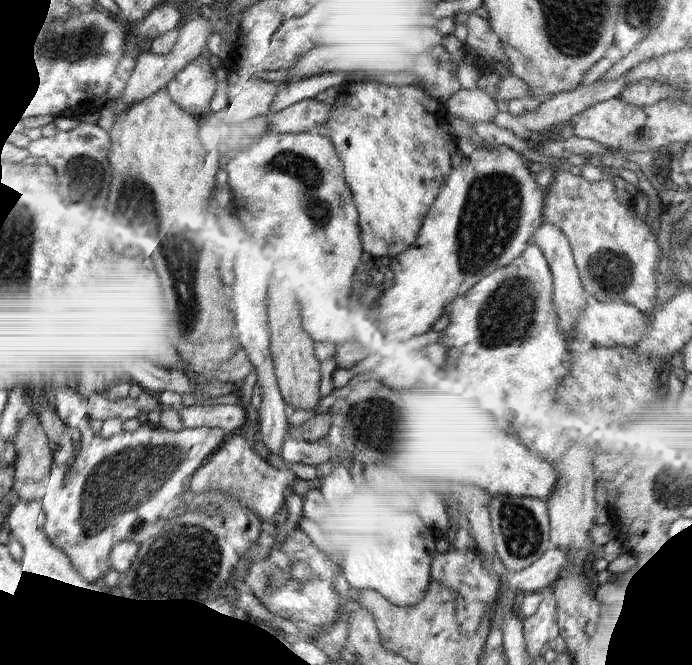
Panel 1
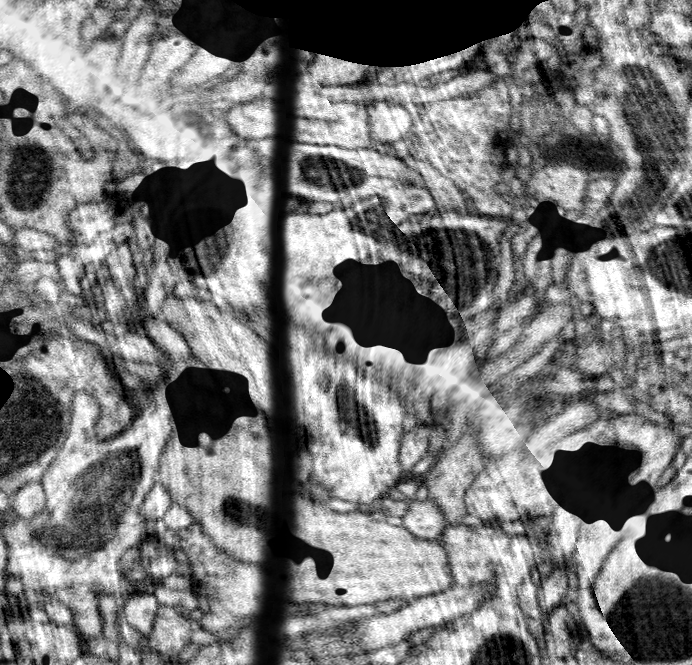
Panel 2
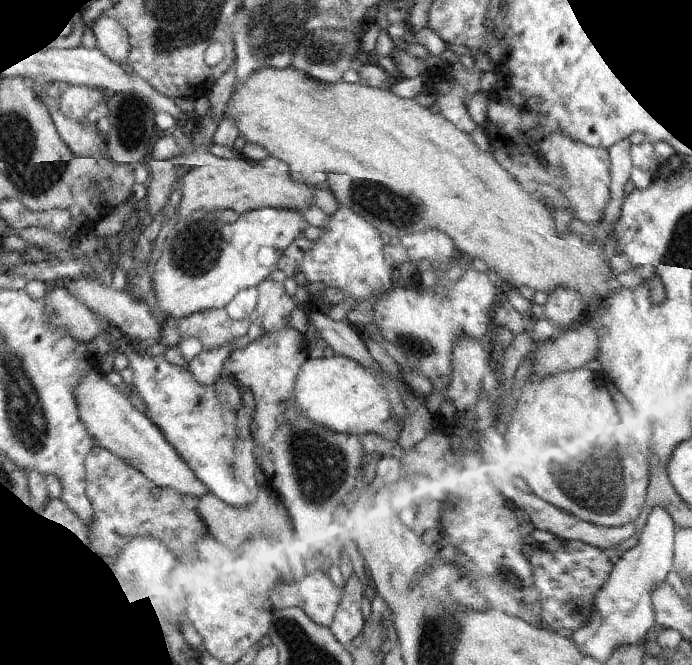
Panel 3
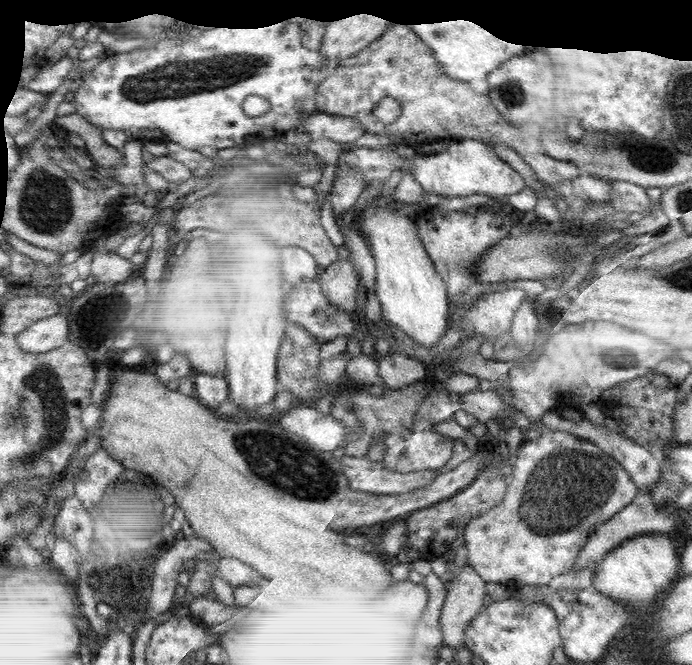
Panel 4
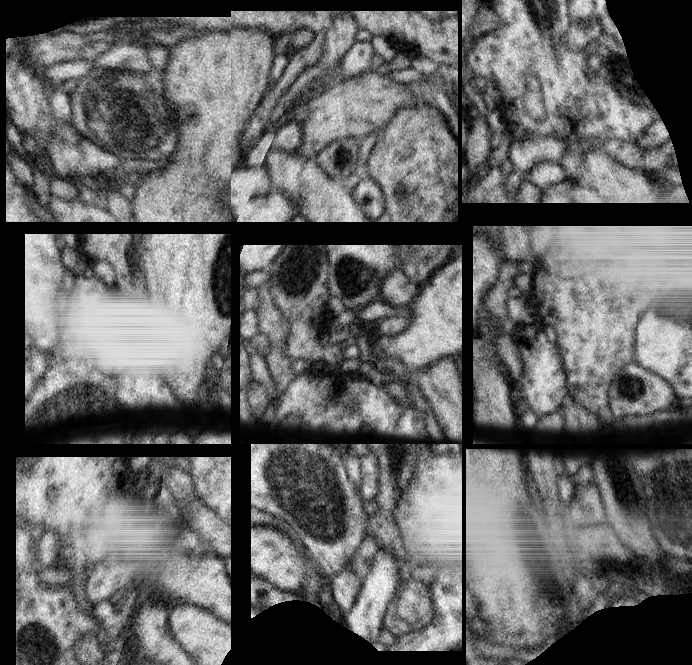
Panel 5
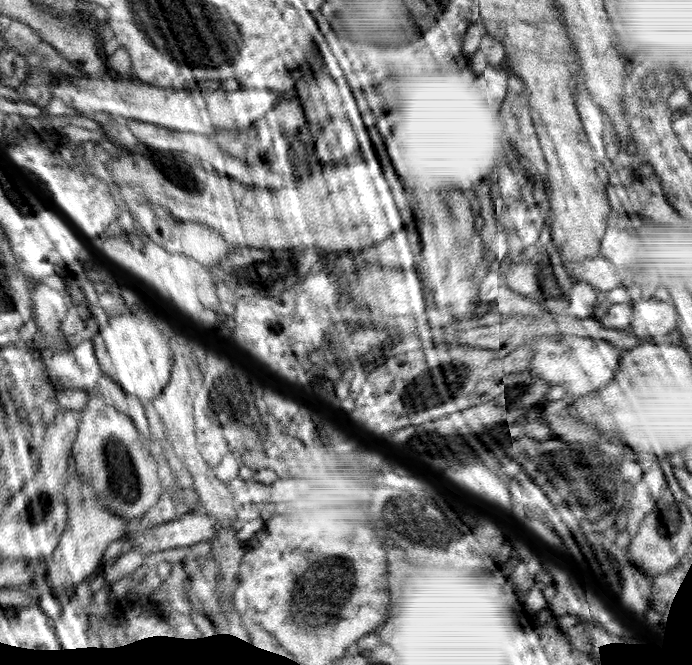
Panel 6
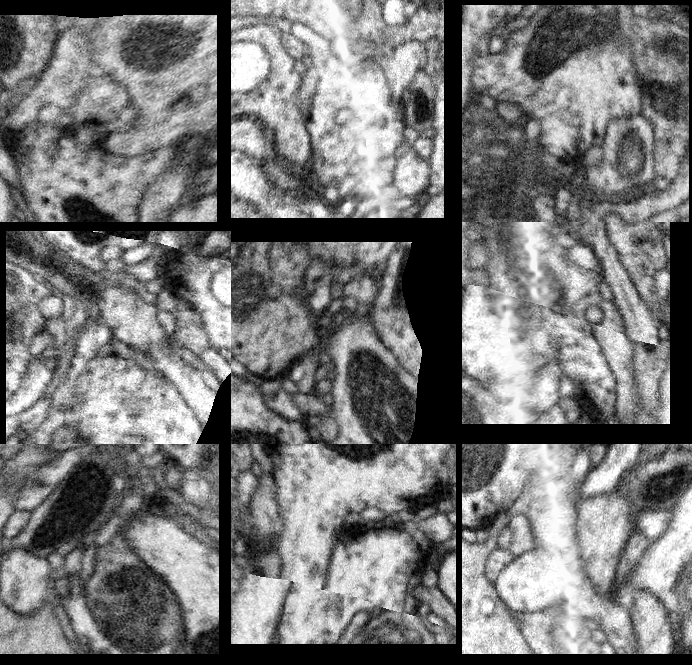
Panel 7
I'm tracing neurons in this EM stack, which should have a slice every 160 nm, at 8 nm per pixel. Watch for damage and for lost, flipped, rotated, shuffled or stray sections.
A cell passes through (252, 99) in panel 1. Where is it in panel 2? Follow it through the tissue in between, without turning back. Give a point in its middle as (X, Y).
(424, 521)

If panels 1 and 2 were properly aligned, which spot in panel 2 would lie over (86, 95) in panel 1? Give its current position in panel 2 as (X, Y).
(447, 649)

